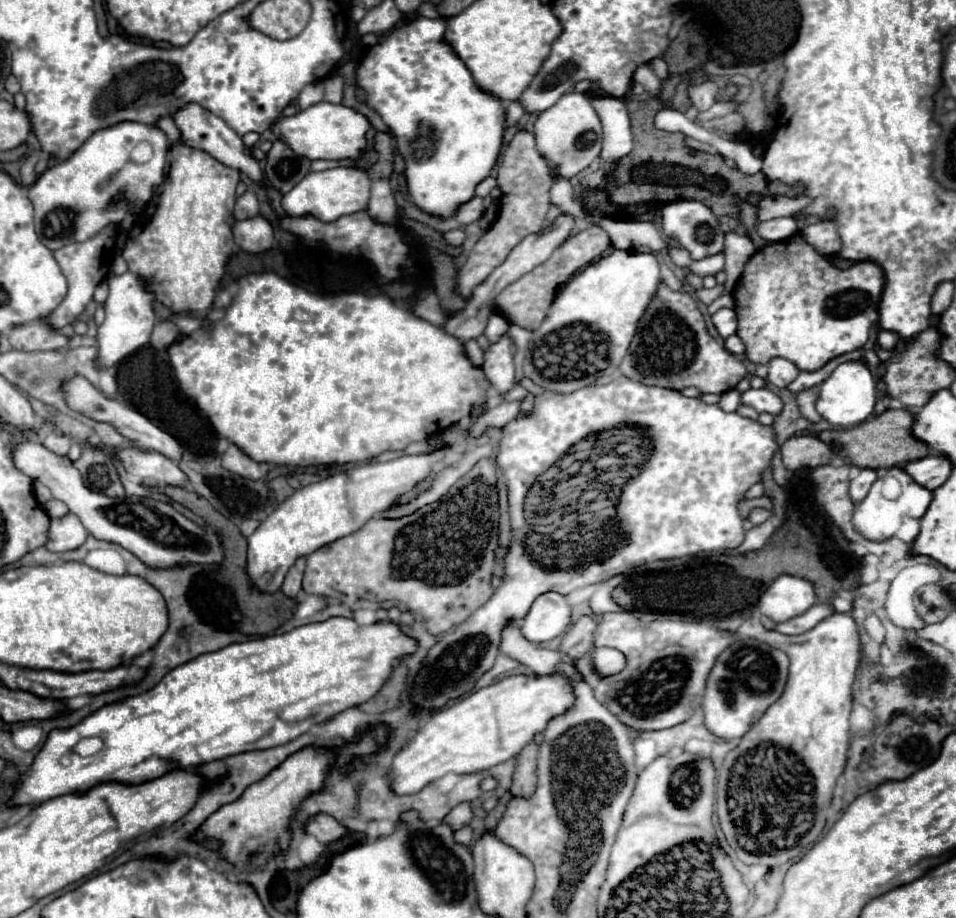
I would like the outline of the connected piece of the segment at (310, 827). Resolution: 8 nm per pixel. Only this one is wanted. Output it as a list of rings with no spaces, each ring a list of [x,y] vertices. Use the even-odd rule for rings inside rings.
[[[318,813],[308,819],[304,831],[308,835],[316,837],[320,843],[332,843],[346,833],[346,827],[342,823],[338,823],[334,817],[330,817],[326,813]]]

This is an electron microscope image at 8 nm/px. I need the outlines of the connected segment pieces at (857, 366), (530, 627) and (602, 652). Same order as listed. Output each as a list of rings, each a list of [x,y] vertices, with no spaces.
[[[842,363],[820,385],[816,411],[834,427],[854,427],[874,413],[876,401],[878,395],[876,395],[876,381],[872,371],[864,363]]]
[[[544,593],[538,597],[530,613],[520,621],[520,631],[530,643],[550,641],[570,625],[570,607],[564,595]]]
[[[598,647],[598,649],[594,649],[590,653],[590,661],[592,661],[596,673],[602,675],[602,677],[614,675],[614,673],[622,671],[624,665],[626,665],[624,655],[620,651],[616,651],[616,649],[610,649],[610,647]]]

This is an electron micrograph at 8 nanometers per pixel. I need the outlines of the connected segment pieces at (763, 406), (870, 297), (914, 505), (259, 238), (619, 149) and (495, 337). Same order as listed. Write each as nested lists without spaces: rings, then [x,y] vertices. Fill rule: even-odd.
[[[748,389],[742,393],[742,403],[754,407],[758,413],[770,413],[770,415],[780,415],[782,413],[782,399],[772,393],[770,389]]]
[[[794,235],[788,241],[760,249],[746,265],[736,289],[736,315],[738,335],[746,345],[746,355],[754,363],[768,363],[774,357],[788,359],[800,371],[818,371],[830,359],[864,347],[870,327],[878,321],[878,301],[882,295],[884,273],[874,261],[854,263],[854,271],[840,271],[828,259]]]
[[[892,467],[886,471],[884,477],[878,477],[874,481],[874,485],[868,491],[868,495],[864,497],[864,501],[856,505],[852,525],[854,525],[856,533],[860,533],[862,537],[866,537],[870,541],[886,541],[900,529],[904,517],[922,517],[926,513],[930,501],[932,501],[932,491],[914,483],[912,477],[908,473],[904,473],[900,467]],[[886,479],[896,479],[900,491],[898,493],[886,493],[884,491]]]
[[[256,215],[242,221],[236,219],[232,225],[232,235],[234,235],[236,245],[240,245],[244,251],[262,253],[272,247],[274,229],[266,217]]]
[[[590,95],[590,103],[594,105],[604,129],[604,147],[600,153],[602,161],[614,165],[620,157],[632,151],[632,131],[626,103],[610,95]]]
[[[492,313],[492,315],[490,315],[490,321],[488,321],[488,325],[486,325],[486,331],[484,331],[484,335],[490,337],[488,341],[490,341],[490,343],[500,341],[506,333],[508,333],[508,321],[506,321],[500,313]]]

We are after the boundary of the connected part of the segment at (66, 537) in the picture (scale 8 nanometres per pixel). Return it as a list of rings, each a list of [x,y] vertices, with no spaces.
[[[68,513],[64,517],[50,519],[48,541],[44,547],[48,551],[72,551],[80,547],[86,541],[86,537],[88,537],[88,531],[78,521],[78,517]]]

